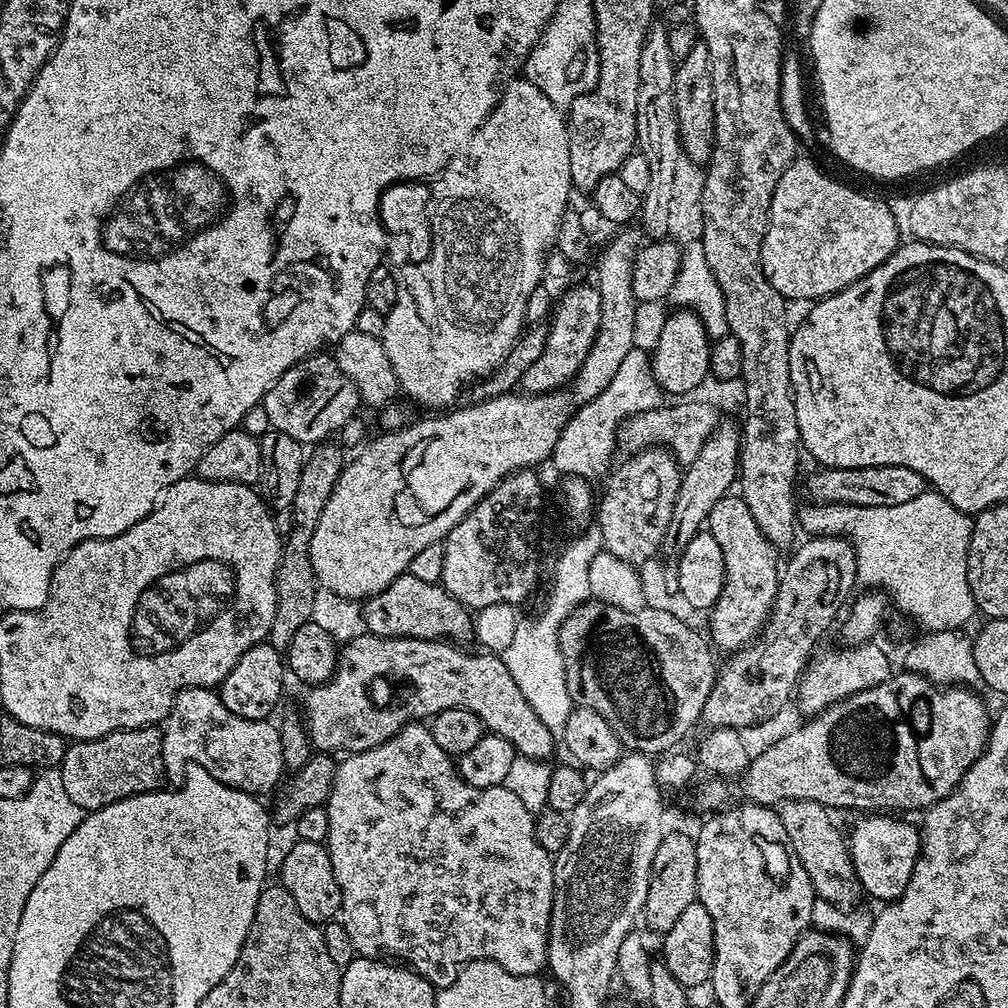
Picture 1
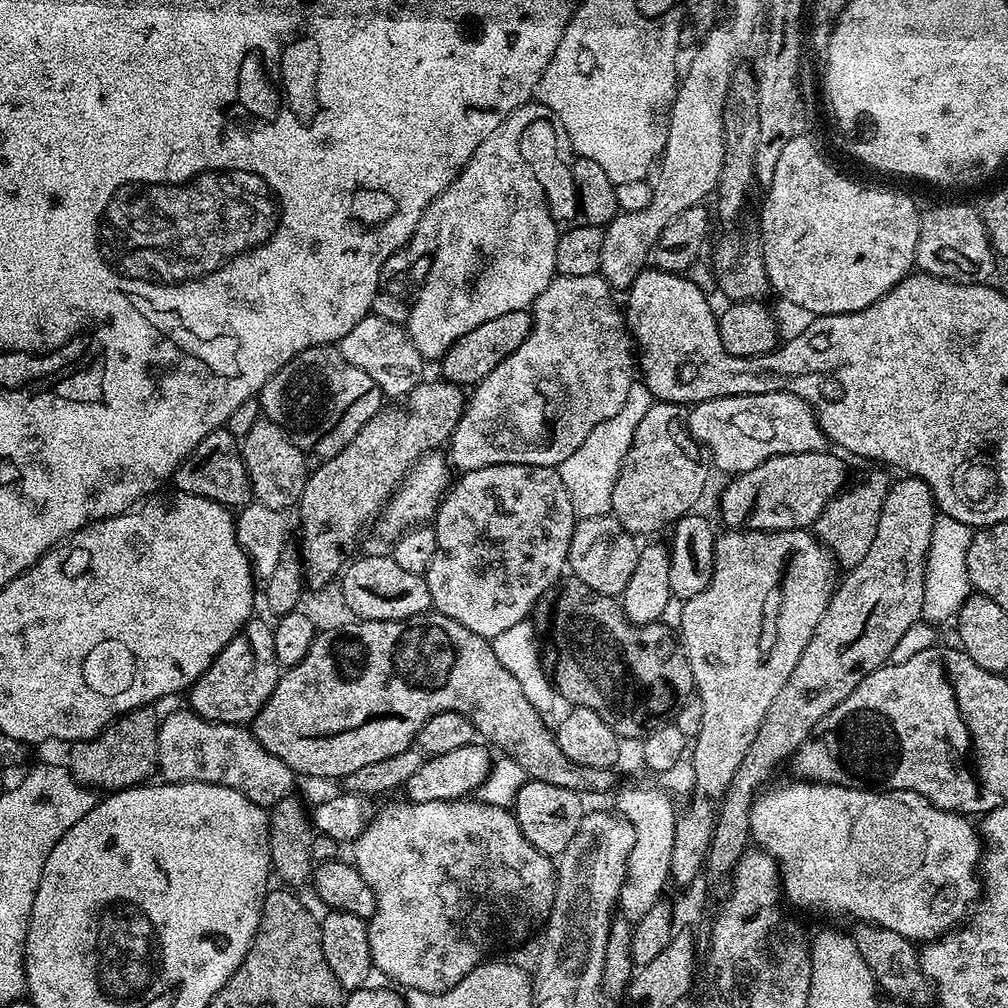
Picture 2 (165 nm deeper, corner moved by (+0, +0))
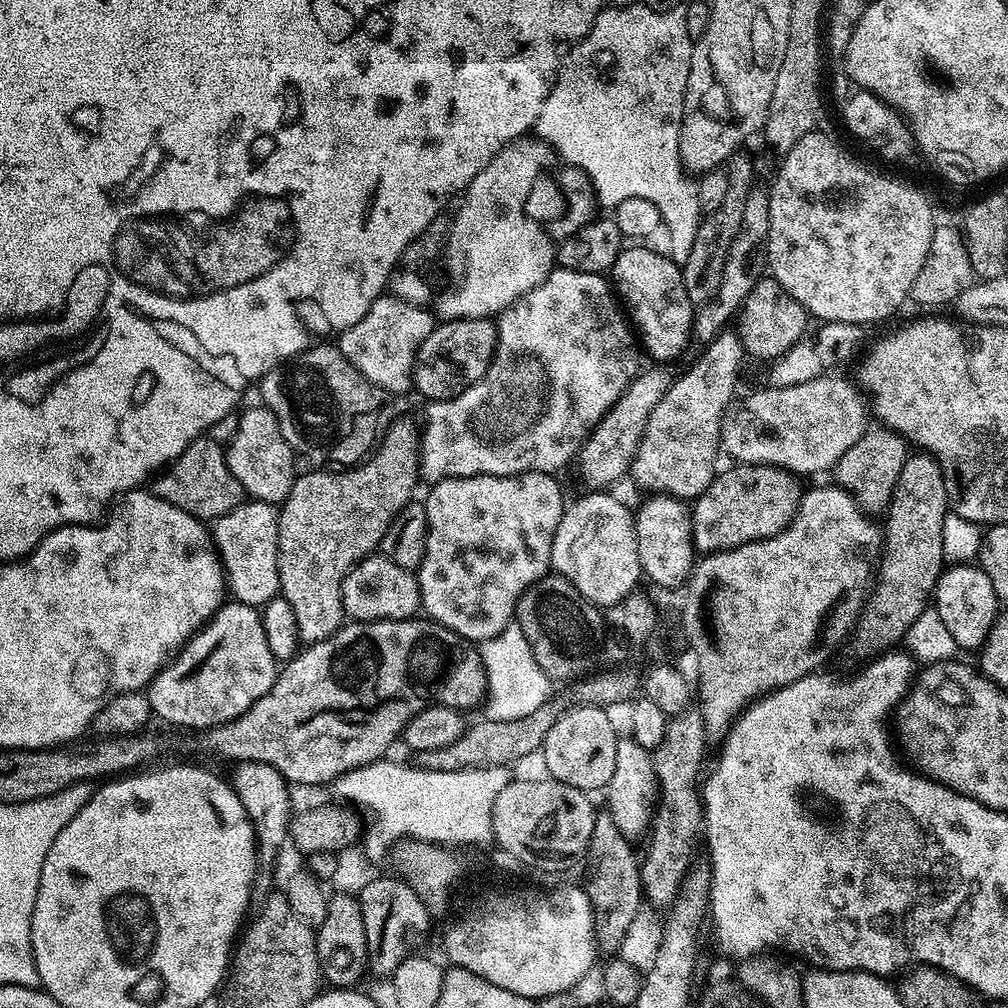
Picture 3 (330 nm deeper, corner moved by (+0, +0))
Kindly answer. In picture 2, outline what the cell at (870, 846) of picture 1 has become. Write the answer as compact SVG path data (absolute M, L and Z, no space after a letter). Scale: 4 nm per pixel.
M797 779L796 788L765 787L762 794L757 795L752 808L749 809L750 824L748 831L755 843L762 846L763 851L770 852L778 862L780 883L786 893L786 900L796 908L805 908L808 912L816 912L821 908L828 916L850 914L857 921L876 924L886 930L894 930L894 934L902 934L913 942L930 942L942 931L955 927L965 919L974 901L979 899L982 880L979 875L972 876L972 867L982 860L982 840L974 834L971 819L958 818L955 812L942 812L938 806L927 803L921 796L911 794L870 794L867 788L837 788L835 786L814 786L813 781Z

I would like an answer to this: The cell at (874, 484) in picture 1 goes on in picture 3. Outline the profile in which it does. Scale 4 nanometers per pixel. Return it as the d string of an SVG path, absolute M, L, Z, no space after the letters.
M741 464L719 473L691 505L692 536L697 553L711 554L777 536L796 516L802 487L795 475L775 464Z

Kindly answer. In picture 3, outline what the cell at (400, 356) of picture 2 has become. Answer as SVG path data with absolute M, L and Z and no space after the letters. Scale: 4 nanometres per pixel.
M385 294L376 299L370 310L366 310L362 322L354 322L354 326L339 333L338 347L370 382L382 386L387 392L399 394L413 387L416 356L433 327L434 316L427 307L402 302L394 295Z

